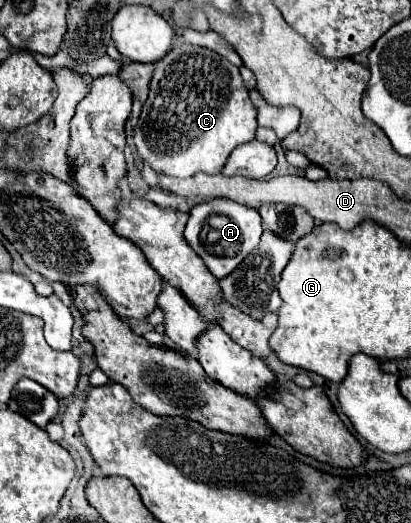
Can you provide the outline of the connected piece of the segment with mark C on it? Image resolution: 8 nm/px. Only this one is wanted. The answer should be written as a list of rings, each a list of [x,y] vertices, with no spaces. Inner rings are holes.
[[[179,41],[159,63],[149,83],[149,97],[143,105],[135,127],[135,145],[139,155],[157,171],[171,177],[191,177],[195,173],[221,173],[229,153],[247,141],[255,139],[257,109],[243,85],[239,69],[215,51]]]

